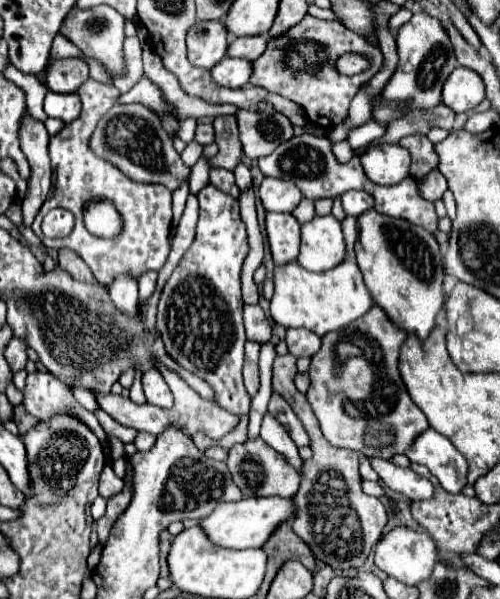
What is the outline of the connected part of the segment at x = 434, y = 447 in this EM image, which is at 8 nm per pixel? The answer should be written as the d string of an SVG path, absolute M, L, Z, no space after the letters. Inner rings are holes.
M434 428L422 432L406 452L406 456L410 458L410 462L424 464L438 478L446 492L458 494L466 486L466 458L452 446L452 442L444 434L436 432Z

